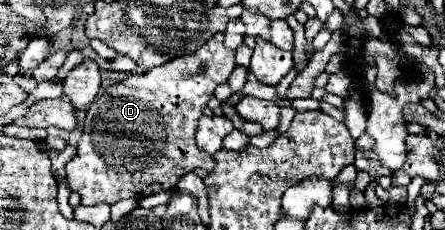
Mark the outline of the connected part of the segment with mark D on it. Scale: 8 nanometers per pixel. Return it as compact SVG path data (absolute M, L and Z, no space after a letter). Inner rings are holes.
M217 33L195 53L181 55L179 59L171 59L171 63L163 63L145 73L131 73L121 83L105 89L105 93L87 109L77 153L67 161L67 183L71 191L81 195L81 205L113 205L115 201L127 197L141 199L145 195L175 189L177 181L197 167L203 167L207 173L213 171L215 159L197 149L195 129L215 87L225 83L233 69L235 53L223 45L223 33Z

